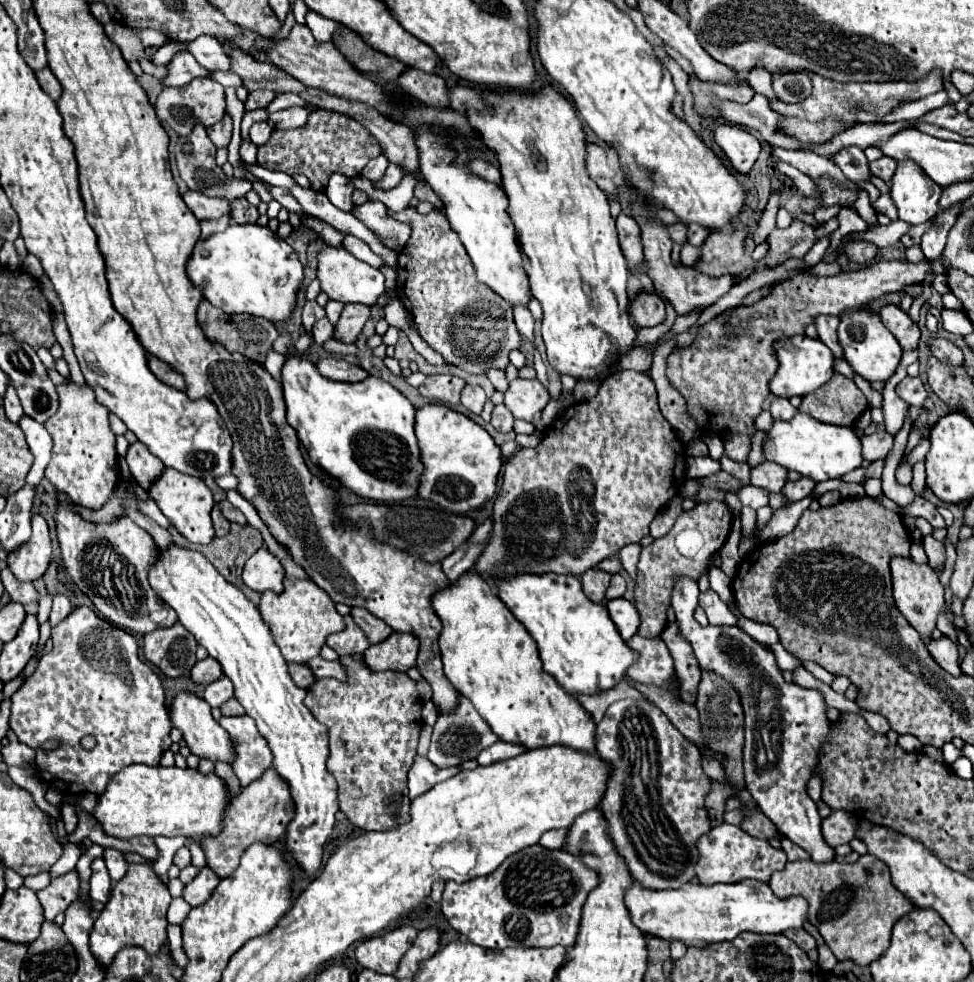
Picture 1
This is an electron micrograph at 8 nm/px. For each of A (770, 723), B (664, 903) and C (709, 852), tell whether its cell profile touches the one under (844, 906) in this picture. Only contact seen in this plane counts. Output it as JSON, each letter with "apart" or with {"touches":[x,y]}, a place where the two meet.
{"A":{"touches":[821,862]},"B":{"touches":[791,896]},"C":{"touches":[776,871]}}

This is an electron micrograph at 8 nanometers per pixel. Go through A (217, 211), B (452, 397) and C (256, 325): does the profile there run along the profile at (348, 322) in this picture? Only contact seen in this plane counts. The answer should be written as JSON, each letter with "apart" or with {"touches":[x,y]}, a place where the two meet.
{"A":"apart","B":"apart","C":"apart"}

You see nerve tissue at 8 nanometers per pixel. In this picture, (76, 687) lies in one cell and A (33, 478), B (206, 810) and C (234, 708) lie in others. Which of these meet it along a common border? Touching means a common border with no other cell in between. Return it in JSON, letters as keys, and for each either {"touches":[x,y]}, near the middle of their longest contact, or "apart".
{"A":"apart","B":{"touches":[122,769]},"C":"apart"}

